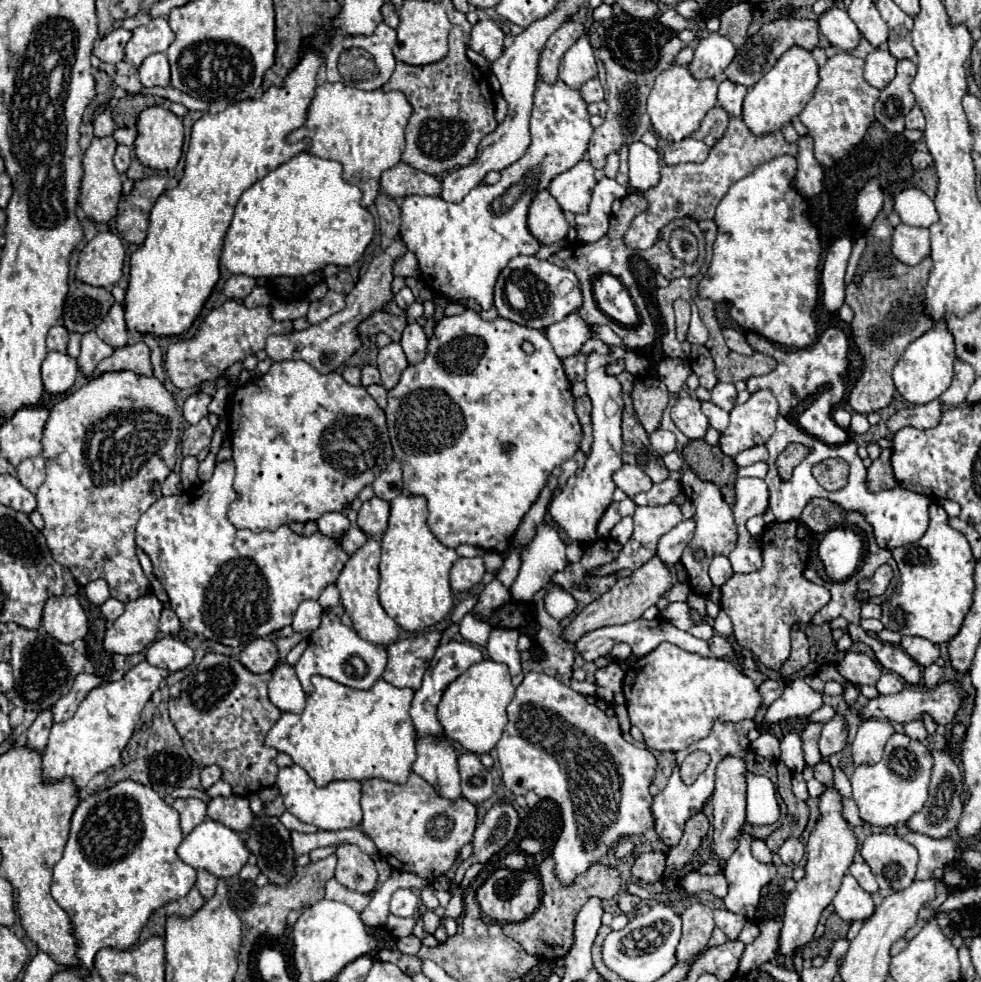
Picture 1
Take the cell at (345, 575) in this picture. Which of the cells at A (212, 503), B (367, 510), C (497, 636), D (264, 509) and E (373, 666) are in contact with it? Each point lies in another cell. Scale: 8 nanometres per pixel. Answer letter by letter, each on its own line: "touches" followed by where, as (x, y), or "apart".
A: touches (341, 570)
B: touches (373, 536)
C: apart
D: apart
E: touches (367, 640)

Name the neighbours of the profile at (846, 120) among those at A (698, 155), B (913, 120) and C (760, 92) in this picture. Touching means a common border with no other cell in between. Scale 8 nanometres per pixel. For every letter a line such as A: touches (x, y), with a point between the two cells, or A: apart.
A: apart
B: apart
C: touches (813, 93)

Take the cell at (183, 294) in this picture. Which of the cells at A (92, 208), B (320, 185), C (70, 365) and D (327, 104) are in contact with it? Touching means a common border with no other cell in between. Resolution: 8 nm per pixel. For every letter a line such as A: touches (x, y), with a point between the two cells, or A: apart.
A: apart
B: touches (234, 210)
C: apart
D: touches (305, 116)

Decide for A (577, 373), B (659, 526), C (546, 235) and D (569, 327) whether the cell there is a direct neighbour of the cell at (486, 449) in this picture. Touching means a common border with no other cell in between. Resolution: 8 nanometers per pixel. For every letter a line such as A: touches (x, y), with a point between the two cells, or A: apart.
A: touches (565, 372)
B: apart
C: apart
D: touches (551, 345)

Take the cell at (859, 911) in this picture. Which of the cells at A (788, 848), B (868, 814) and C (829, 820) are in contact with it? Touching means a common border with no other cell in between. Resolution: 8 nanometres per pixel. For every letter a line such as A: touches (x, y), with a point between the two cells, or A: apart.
A: apart
B: apart
C: touches (839, 887)

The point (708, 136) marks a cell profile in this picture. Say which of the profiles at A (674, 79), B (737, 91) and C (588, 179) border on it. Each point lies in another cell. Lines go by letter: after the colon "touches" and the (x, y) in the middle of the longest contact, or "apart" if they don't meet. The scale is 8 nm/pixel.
A: touches (703, 119)
B: touches (724, 110)
C: apart

